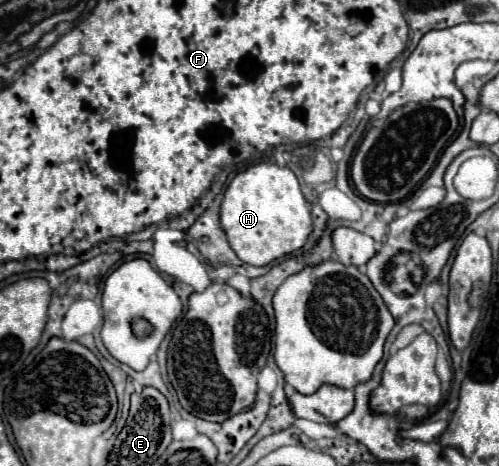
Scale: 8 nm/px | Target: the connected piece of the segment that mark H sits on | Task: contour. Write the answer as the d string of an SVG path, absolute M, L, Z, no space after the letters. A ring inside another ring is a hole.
M268 161L268 163L252 165L250 169L238 173L230 181L222 207L220 207L220 225L226 231L228 243L236 251L236 255L244 263L260 267L260 265L268 265L276 259L282 259L290 253L296 253L306 245L306 241L312 233L312 213L310 213L308 201L302 195L296 175L288 167L278 167L276 163Z

